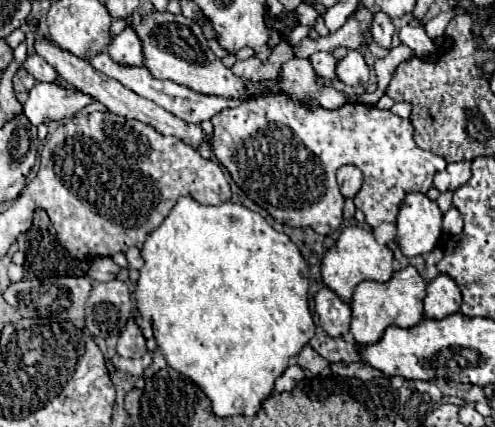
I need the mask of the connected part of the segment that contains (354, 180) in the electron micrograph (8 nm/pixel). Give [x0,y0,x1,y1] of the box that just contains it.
[336,164,362,198]

